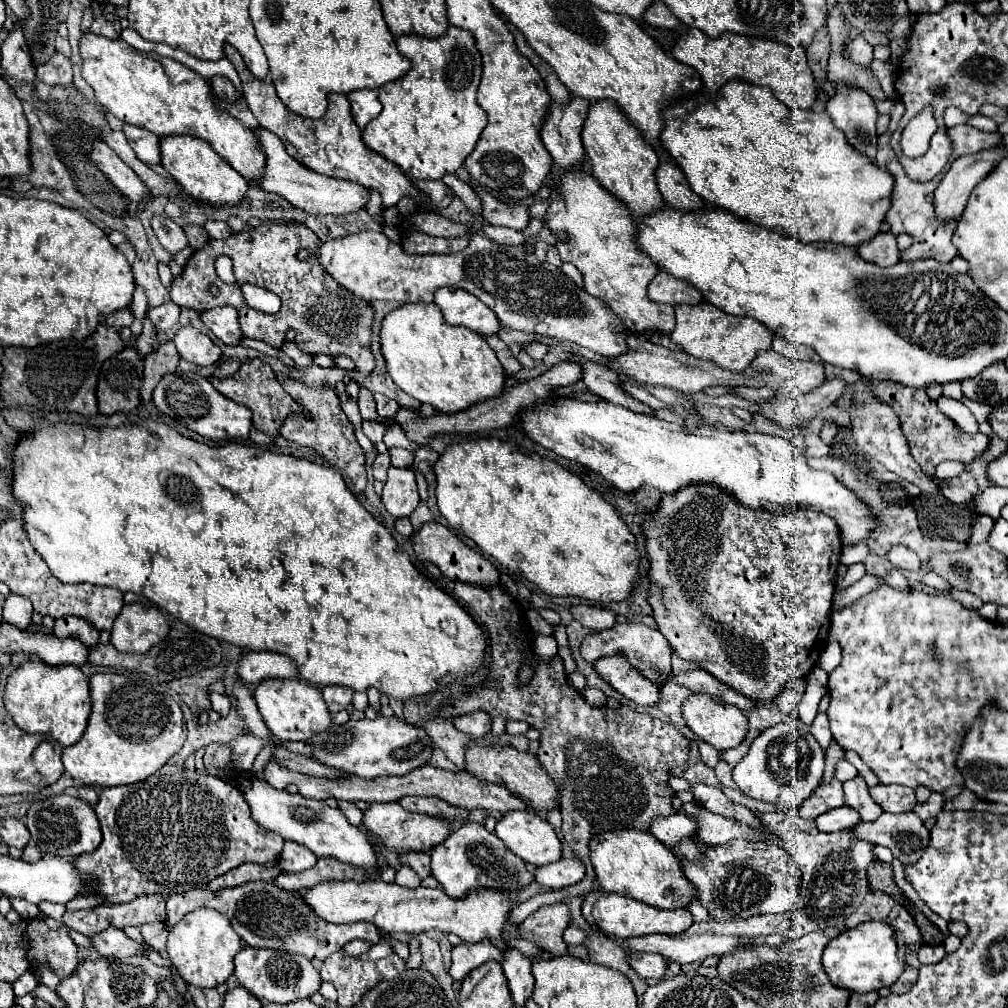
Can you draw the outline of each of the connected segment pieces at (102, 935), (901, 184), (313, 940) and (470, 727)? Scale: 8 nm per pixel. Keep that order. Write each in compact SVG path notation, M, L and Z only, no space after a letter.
M106 928L106 930L90 936L90 942L92 942L92 948L96 948L96 952L106 958L124 960L128 956L142 952L142 948L138 944L134 944L130 938L126 938L126 934L118 928Z
M896 102L894 104L894 110L890 114L892 116L890 128L888 128L886 134L882 134L878 138L876 164L880 168L888 168L890 174L894 176L894 180L896 180L894 182L894 194L892 194L892 206L890 206L892 210L886 214L886 222L890 224L890 232L892 234L908 234L912 238L912 246L908 250L902 250L900 252L900 260L914 262L914 260L924 260L924 258L932 256L932 258L936 258L938 262L944 264L944 262L950 262L952 258L958 256L958 248L952 244L952 232L954 232L958 220L954 218L950 222L940 222L938 216L936 216L936 210L934 210L934 190L940 184L944 172L940 172L930 182L922 182L922 184L920 182L914 182L914 180L908 178L908 174L904 172L904 166L898 162L896 154L892 152L892 148L890 148L890 136L896 130L896 124L900 122L902 114L904 114L904 106L902 106L902 102Z
M246 882L236 888L208 890L208 888L192 888L180 894L172 894L166 898L166 922L174 926L184 914L194 908L212 908L230 920L236 934L244 940L246 946L252 948L274 948L284 952L298 952L308 960L326 960L332 952L338 952L350 940L368 940L376 944L380 940L380 930L370 922L354 922L354 924L328 924L322 922L294 892L282 890L272 882Z
M472 712L454 718L454 726L458 732L470 736L486 736L490 730L490 716L486 712Z

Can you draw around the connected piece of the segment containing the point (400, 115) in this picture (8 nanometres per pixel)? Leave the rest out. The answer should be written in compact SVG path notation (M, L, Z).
M450 26L442 38L426 40L416 34L408 34L408 36L400 36L396 44L402 56L410 58L412 68L404 78L378 88L382 112L362 130L362 142L376 154L400 166L402 172L410 178L424 180L424 178L442 178L444 174L454 174L462 166L464 158L474 150L484 126L488 124L484 110L476 102L476 88L482 76L482 68L480 68L482 58L476 50L474 36L468 30Z

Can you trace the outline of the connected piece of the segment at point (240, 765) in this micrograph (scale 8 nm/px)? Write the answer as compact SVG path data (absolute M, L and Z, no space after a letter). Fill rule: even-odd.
M244 734L244 736L238 736L238 738L230 740L228 746L230 746L230 750L232 750L232 764L234 764L234 768L236 768L236 770L250 772L256 754L258 754L260 748L266 746L266 744L282 746L278 740L262 740L262 738L256 738L256 736L252 736L252 734Z

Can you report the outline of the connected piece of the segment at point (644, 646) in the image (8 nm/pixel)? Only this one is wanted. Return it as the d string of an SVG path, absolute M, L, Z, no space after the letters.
M636 622L616 624L610 630L602 630L602 632L586 636L586 640L582 642L580 652L590 662L594 662L594 660L598 660L602 656L612 656L616 652L624 652L626 660L630 660L630 664L636 670L640 670L644 676L652 678L652 682L658 682L658 674L670 674L670 670L672 670L670 668L672 648L670 648L668 640L658 630L654 630L650 626L644 626L644 624L636 624Z

